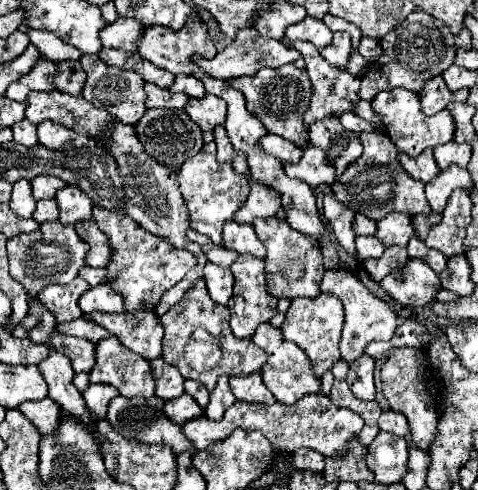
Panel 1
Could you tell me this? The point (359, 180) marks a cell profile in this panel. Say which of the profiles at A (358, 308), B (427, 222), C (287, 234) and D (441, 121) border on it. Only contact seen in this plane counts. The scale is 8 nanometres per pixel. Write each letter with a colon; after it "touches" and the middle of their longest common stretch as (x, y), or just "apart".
A: apart
B: touches (422, 213)
C: apart
D: touches (391, 140)

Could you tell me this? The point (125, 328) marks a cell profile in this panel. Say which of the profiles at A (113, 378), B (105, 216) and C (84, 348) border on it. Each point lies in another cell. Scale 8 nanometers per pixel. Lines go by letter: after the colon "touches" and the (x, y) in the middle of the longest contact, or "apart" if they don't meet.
A: touches (129, 349)
B: touches (139, 310)
C: apart

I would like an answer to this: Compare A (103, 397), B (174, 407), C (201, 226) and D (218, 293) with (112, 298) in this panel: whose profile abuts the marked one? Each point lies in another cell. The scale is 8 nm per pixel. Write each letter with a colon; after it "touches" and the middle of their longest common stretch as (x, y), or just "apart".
A: apart
B: apart
C: apart
D: apart

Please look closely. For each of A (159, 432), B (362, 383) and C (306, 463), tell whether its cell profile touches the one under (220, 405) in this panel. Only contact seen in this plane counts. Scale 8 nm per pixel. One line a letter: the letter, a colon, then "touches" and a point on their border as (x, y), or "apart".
A: apart
B: apart
C: apart

